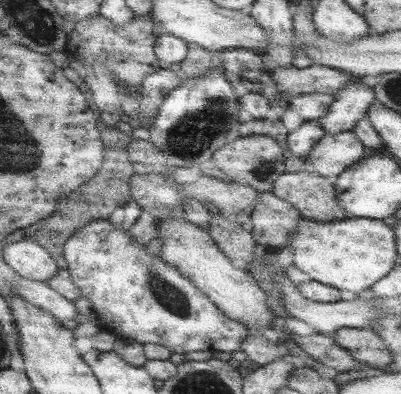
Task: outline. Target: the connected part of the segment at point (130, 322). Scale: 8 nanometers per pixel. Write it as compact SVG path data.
M107 219L75 229L61 249L69 279L91 303L101 329L115 337L141 345L163 345L171 353L185 355L187 351L213 351L213 339L215 351L239 351L241 341L249 335L245 325L229 319L187 277L167 265L161 253L149 253L149 245L133 239L127 229L113 227Z

